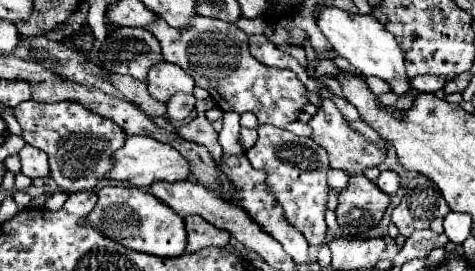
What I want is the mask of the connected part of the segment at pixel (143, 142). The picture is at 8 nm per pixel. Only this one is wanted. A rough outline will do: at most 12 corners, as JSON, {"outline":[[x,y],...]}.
{"outline":[[133,135],[117,149],[111,179],[133,187],[193,179],[171,145]]}

